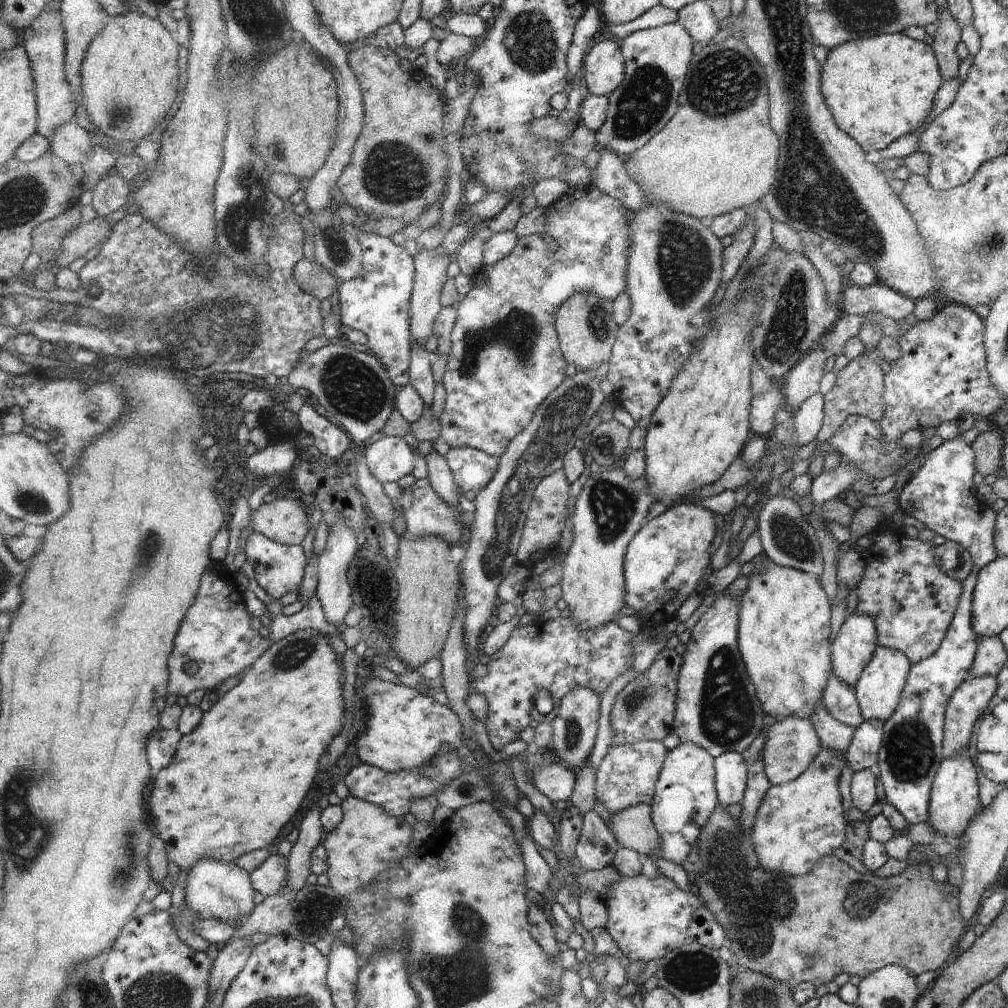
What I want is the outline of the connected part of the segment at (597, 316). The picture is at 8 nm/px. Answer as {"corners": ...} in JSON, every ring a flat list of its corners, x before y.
{"corners":[[579,294,570,298,560,309,557,330,564,356,578,371,602,372,611,361,615,344,618,342,620,323,616,322,614,300,604,300,598,294]]}

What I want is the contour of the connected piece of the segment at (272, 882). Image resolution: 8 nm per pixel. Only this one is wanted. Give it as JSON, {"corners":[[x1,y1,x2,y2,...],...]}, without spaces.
{"corners":[[275,853,260,867,251,874,252,880,258,892,264,896,287,895,291,892,288,886,291,885,291,858]]}

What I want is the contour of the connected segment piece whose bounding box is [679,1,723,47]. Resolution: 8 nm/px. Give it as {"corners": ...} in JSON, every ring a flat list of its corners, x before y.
{"corners":[[707,1,692,3,679,13,679,22,691,31,699,47,710,44,723,25,714,16]]}

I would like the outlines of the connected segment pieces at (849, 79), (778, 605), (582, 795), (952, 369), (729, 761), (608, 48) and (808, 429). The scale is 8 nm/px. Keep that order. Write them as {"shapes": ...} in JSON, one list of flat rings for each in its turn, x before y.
{"shapes":[[[904,33,850,40,832,48,821,66,820,90,836,126,853,138,865,153,882,150,900,136,916,132,928,118,943,76,932,47]],[[774,561,764,562,758,574,747,577,748,588,740,597,740,650,744,650,743,662,748,662,748,674,752,674,752,682,756,682,756,694,760,694,764,714,777,721,790,716,810,720,816,706,822,703,830,676,832,643,829,636,833,610,830,599,815,576,778,566]],[[588,761,583,770,578,772,578,780,573,798,571,799,573,806,576,806,582,816,586,816,589,812,594,811,596,801,599,800,598,790,598,771,599,769]],[[948,304,936,312,930,320,920,320,905,334,897,338,902,354,900,358,889,362,890,372,884,373,884,416,880,420,880,440,894,442,908,430,920,431,938,428,944,422,958,420,960,416,972,414,986,419,1006,401,996,388,992,388,991,377,986,369,986,350,984,350,985,326,983,319,970,307]],[[730,751,716,757,716,782,720,802,727,806,740,804,747,792,747,763,737,751]],[[607,38,585,58,585,80,592,95,610,96,624,84,627,58,620,42]],[[818,392,804,401,793,418,794,436,800,446,817,440,824,416,824,396]]]}

